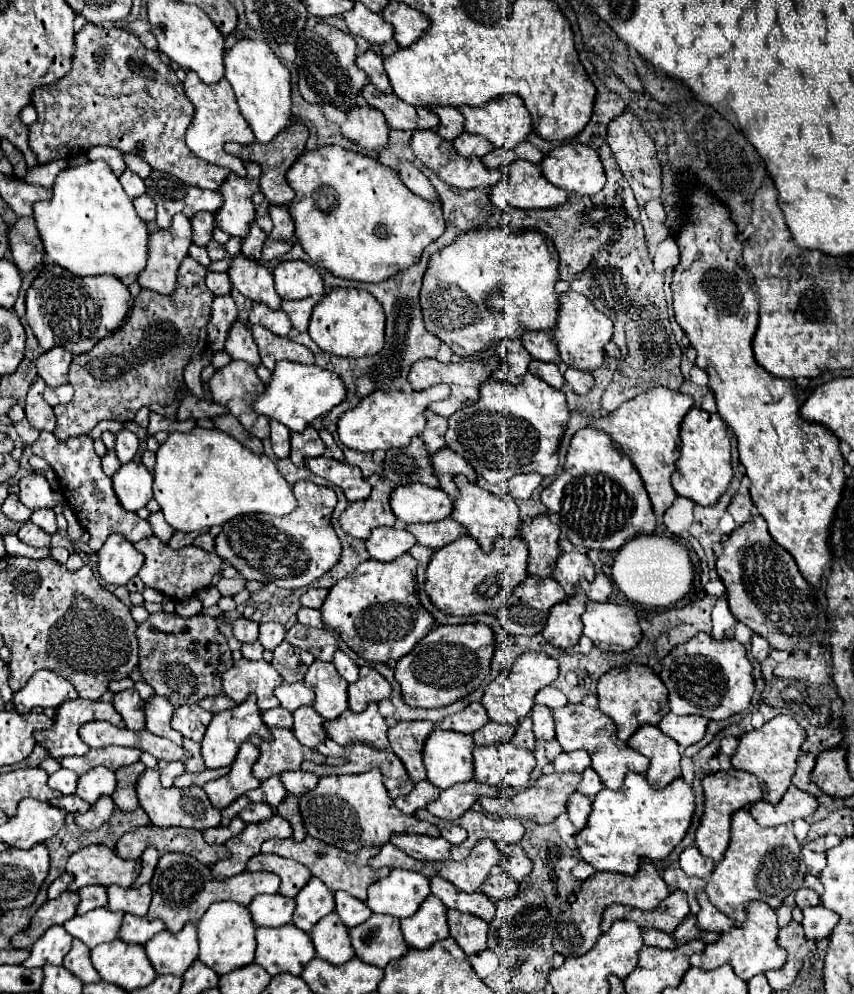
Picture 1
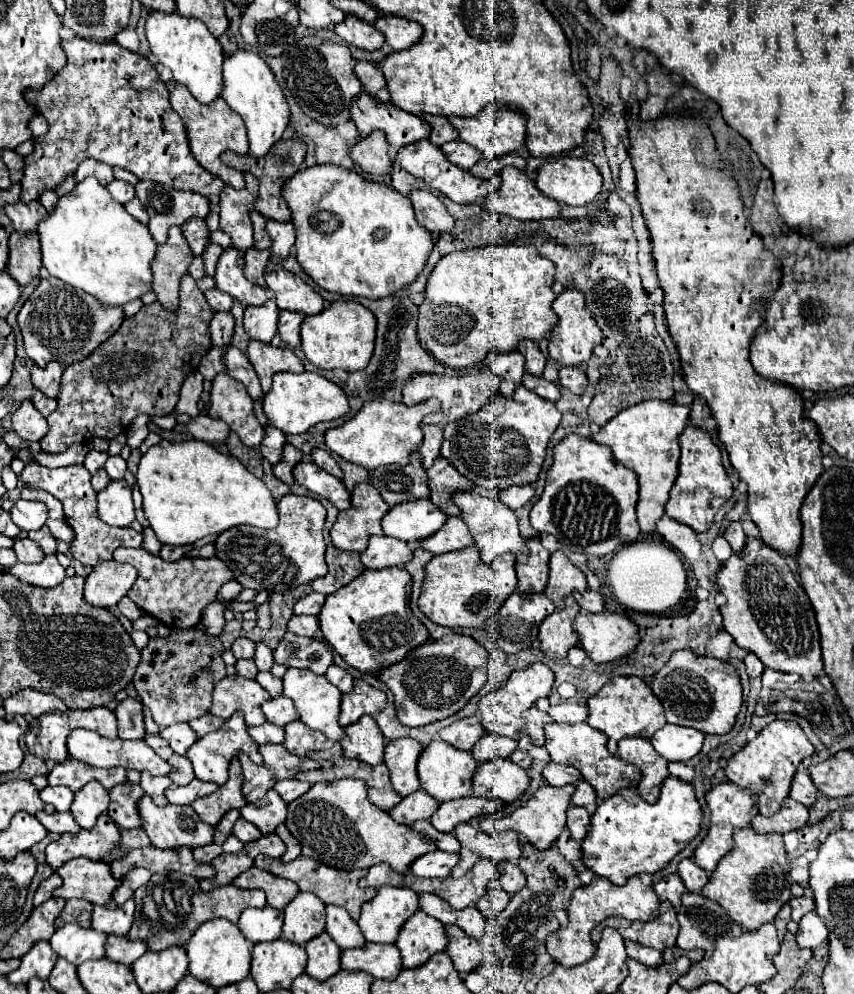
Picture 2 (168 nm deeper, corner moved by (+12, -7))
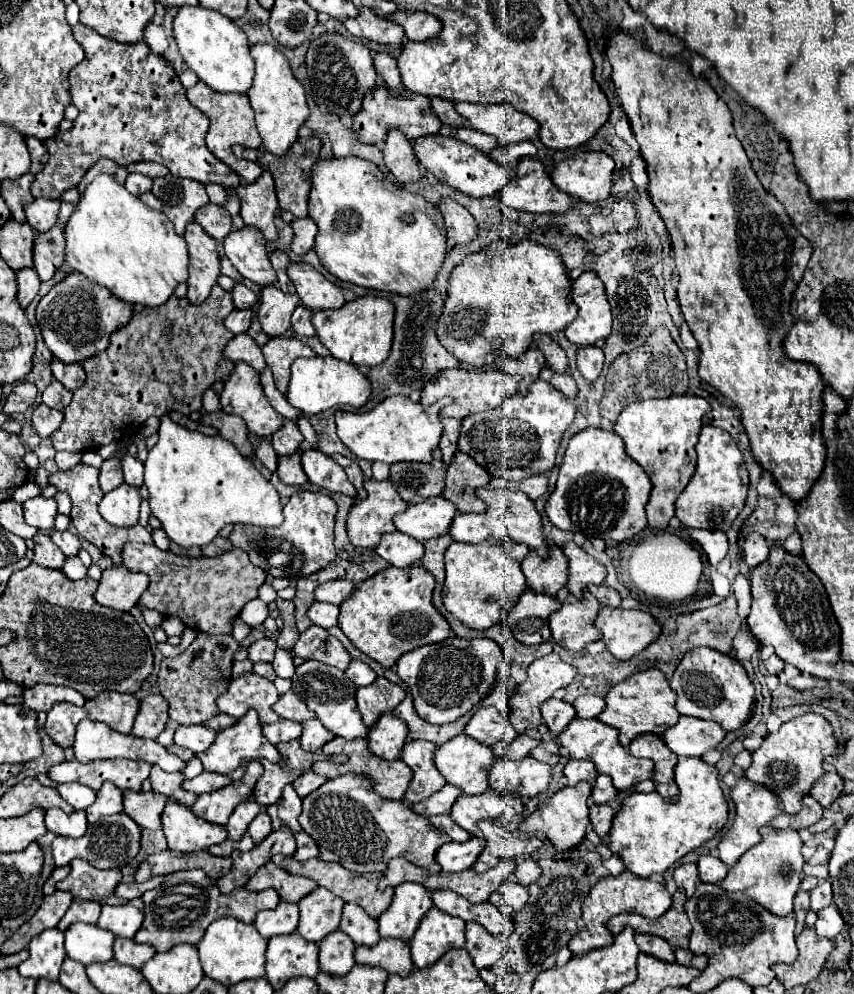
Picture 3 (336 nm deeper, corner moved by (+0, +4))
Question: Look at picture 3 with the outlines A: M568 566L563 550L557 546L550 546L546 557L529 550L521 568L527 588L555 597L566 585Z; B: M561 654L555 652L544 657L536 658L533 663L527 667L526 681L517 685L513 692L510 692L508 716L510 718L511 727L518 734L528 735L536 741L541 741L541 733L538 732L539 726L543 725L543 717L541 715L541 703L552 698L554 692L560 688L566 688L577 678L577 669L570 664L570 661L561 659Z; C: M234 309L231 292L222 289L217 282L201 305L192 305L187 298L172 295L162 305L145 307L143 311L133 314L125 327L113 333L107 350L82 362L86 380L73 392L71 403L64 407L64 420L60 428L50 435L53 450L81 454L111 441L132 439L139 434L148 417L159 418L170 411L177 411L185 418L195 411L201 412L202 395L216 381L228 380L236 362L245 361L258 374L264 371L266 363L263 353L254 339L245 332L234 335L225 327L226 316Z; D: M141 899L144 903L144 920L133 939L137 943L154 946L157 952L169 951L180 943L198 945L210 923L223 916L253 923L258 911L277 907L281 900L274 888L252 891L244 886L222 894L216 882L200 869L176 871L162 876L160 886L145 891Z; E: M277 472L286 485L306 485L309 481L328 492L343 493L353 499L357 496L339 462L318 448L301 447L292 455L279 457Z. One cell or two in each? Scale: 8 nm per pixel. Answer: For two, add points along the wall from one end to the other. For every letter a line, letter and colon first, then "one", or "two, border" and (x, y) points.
A: one
B: one
C: two, border (234, 335), (222, 350), (222, 354), (234, 364)
D: one
E: two, border (304, 448), (301, 452), (300, 462), (301, 468), (309, 480)

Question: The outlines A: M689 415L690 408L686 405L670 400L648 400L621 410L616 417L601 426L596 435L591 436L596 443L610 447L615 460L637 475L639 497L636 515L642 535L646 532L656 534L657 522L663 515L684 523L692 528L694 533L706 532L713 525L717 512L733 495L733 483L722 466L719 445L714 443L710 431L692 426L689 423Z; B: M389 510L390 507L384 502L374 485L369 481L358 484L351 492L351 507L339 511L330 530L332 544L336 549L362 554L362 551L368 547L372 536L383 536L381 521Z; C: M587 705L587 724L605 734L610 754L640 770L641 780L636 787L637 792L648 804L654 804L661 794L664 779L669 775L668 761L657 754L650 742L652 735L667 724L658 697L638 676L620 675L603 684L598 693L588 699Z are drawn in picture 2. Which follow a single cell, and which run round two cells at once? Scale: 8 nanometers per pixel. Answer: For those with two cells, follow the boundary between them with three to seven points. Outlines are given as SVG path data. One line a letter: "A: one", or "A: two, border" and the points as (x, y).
A: two, border (689, 423), (678, 438), (680, 448), (678, 473), (668, 492), (664, 505), (665, 514)
B: one
C: two, border (649, 739), (639, 735), (624, 737), (617, 744), (615, 754)

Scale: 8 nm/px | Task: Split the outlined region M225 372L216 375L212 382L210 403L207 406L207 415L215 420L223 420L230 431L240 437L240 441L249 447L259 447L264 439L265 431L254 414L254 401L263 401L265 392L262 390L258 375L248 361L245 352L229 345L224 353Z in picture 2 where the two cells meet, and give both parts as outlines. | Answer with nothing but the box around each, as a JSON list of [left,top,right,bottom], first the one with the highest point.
[[224,345,265,401],[207,372,265,447]]

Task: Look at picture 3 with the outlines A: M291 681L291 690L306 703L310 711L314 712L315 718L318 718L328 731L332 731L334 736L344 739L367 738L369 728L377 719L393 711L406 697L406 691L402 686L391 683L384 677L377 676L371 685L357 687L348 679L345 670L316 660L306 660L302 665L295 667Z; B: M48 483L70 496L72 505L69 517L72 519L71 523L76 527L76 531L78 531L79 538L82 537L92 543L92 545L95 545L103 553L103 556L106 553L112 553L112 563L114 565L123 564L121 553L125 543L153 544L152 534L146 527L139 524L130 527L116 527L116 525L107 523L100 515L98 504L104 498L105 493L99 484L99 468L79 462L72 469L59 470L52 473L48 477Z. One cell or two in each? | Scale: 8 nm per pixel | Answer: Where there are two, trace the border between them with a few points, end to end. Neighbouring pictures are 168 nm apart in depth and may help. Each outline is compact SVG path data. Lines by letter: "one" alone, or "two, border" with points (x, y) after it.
A: two, border (357, 687), (354, 694), (356, 710), (361, 720), (369, 727)
B: one

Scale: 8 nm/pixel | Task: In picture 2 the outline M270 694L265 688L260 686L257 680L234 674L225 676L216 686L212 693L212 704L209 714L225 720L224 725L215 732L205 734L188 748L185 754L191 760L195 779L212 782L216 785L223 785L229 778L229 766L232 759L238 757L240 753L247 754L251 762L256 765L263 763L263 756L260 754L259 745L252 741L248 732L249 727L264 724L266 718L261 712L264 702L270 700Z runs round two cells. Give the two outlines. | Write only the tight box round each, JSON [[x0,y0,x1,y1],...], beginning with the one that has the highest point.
[[209,674,270,727],[185,711,263,785]]

